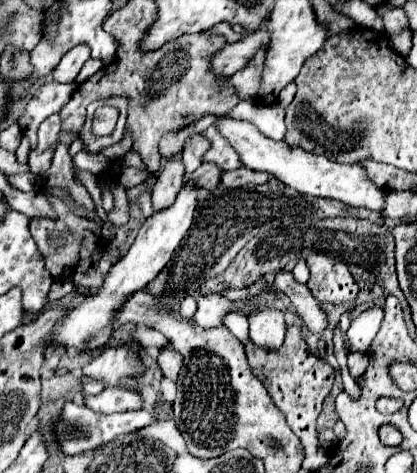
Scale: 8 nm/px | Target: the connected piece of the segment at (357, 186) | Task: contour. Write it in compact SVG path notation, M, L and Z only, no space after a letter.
M219 118L215 122L219 126L219 132L231 142L235 152L239 154L241 162L259 172L267 172L275 178L279 178L289 188L295 188L301 194L309 196L321 196L339 200L347 206L363 206L369 210L383 212L383 190L377 188L365 174L359 164L335 164L327 160L325 156L317 156L313 152L305 152L301 148L291 148L289 144L275 142L267 136L263 136L253 124L243 120L231 120L231 118Z

